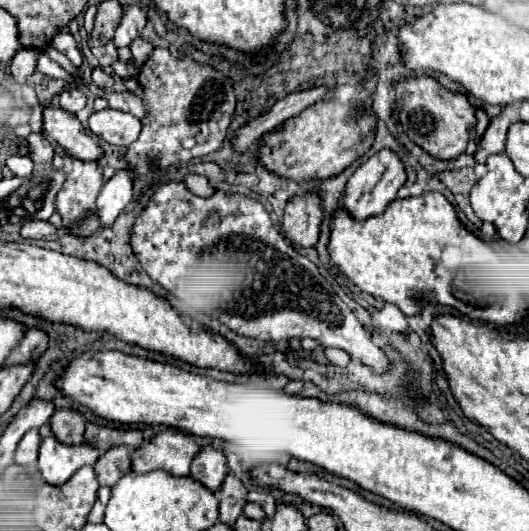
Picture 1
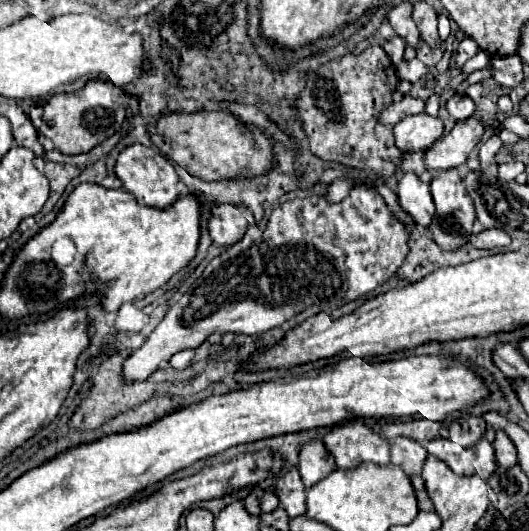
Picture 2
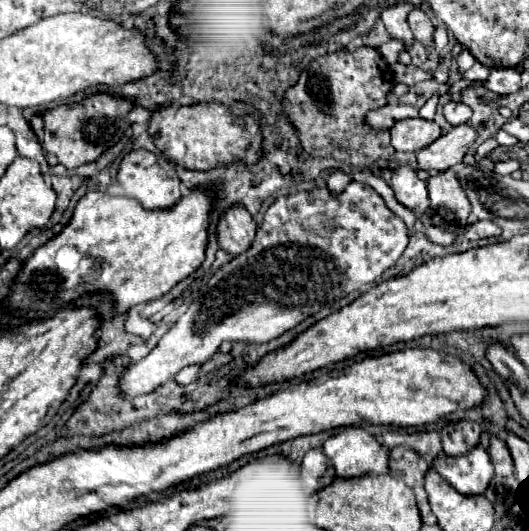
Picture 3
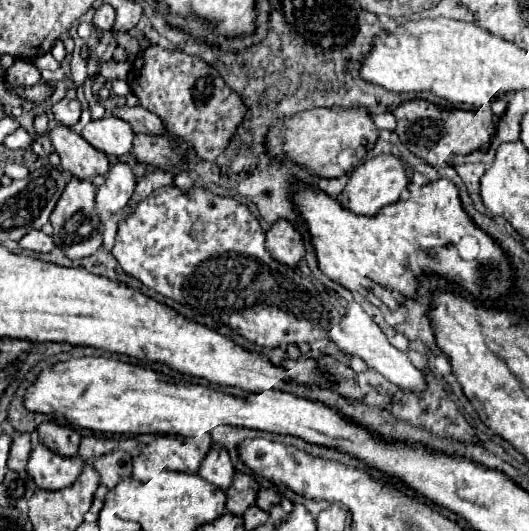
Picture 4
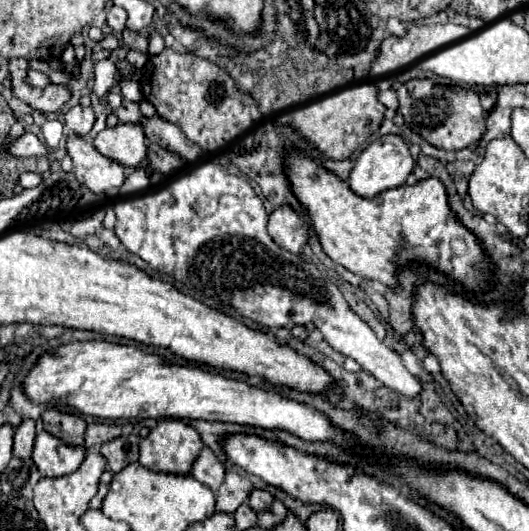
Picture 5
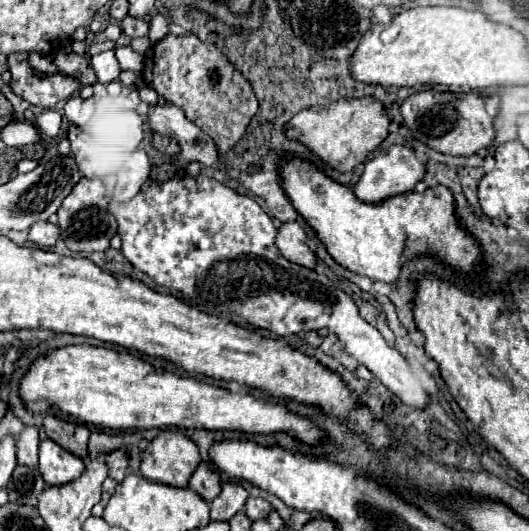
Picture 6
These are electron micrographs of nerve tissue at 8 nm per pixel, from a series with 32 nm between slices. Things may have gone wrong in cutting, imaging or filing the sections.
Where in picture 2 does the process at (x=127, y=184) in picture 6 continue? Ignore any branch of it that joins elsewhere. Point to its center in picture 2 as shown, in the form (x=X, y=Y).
(x=415, y=198)

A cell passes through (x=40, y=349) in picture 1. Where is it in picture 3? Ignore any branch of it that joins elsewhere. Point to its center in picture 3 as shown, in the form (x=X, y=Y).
(x=505, y=364)

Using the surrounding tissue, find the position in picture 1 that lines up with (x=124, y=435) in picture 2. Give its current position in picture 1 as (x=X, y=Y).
(x=397, y=436)

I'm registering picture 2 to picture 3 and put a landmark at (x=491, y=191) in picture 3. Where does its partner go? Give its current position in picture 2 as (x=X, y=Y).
(x=496, y=196)

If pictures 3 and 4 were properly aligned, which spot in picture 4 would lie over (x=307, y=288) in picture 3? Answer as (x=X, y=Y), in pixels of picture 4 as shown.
(x=221, y=296)

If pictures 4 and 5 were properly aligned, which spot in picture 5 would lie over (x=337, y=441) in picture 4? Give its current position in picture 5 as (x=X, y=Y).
(x=328, y=442)

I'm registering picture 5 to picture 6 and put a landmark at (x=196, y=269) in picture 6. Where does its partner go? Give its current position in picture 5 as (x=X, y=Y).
(x=188, y=252)

